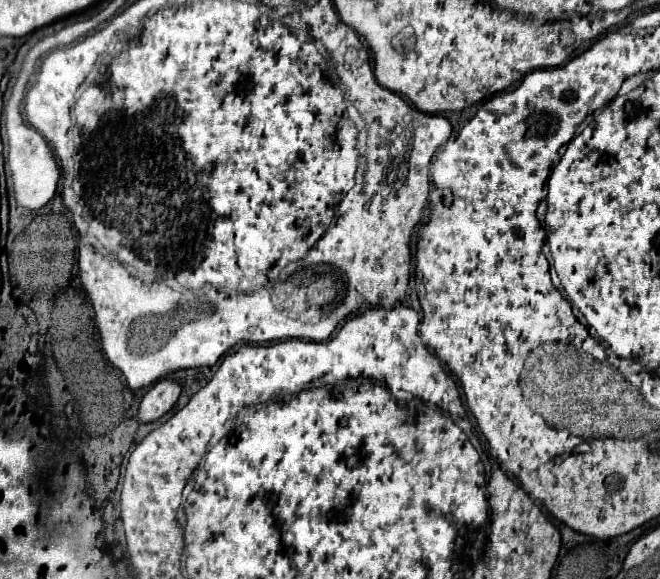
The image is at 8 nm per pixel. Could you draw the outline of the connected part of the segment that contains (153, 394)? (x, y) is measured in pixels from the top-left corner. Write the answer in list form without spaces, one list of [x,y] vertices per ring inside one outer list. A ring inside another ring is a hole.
[[[160,379],[142,399],[142,405],[140,405],[140,411],[138,411],[140,421],[148,423],[148,421],[156,421],[158,417],[162,417],[178,401],[180,391],[182,391],[182,387],[180,387],[178,381]]]

